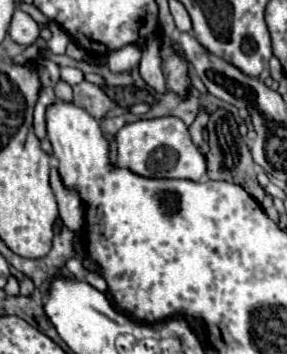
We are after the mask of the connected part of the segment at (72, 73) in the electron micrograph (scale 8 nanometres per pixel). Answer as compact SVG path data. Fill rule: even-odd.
M61 67L61 79L69 85L77 85L83 81L83 71L77 67Z

